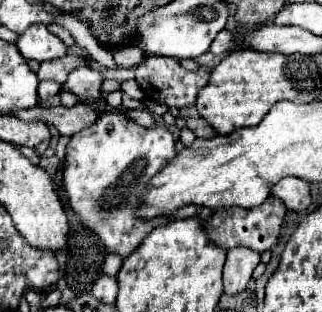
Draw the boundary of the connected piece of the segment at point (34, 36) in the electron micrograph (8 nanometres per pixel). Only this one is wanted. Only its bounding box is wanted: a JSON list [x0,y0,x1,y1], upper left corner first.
[16,22,68,62]

